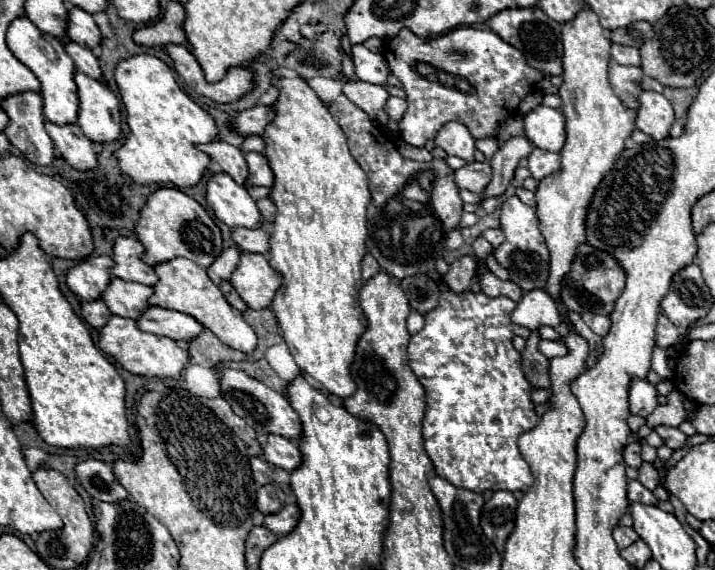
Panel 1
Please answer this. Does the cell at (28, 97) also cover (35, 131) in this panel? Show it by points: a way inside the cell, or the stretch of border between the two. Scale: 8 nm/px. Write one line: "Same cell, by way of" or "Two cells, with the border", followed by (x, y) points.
Same cell, by way of (36, 130)

